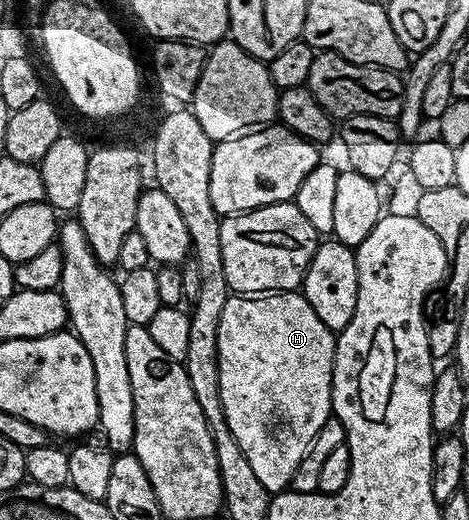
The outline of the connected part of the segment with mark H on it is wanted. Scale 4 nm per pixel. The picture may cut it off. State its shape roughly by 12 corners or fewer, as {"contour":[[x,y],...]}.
{"contour":[[299,291],[231,295],[221,403],[267,492],[331,412],[336,334]]}

